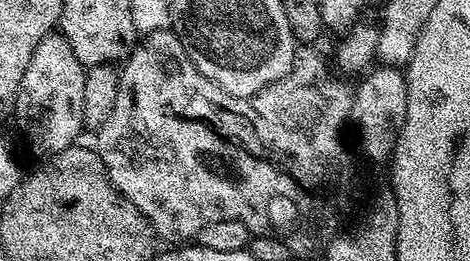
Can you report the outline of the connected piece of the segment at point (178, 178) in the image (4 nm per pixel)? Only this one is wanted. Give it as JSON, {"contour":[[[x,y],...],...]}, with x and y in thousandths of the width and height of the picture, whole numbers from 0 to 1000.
{"contour":[[[353,103],[315,126],[274,203],[262,257],[253,276],[257,310],[245,406],[202,506],[202,579],[219,621],[234,705],[315,835],[340,916],[345,904],[351,920],[377,920],[368,927],[402,927],[432,866],[504,828],[521,828],[532,893],[545,897],[555,835],[538,835],[538,797],[555,782],[555,628],[547,644],[547,682],[530,682],[532,743],[483,697],[466,713],[457,682],[445,682],[445,705],[436,705],[436,682],[428,682],[428,636],[419,628],[419,287],[426,268],[406,238],[374,123]]]}

